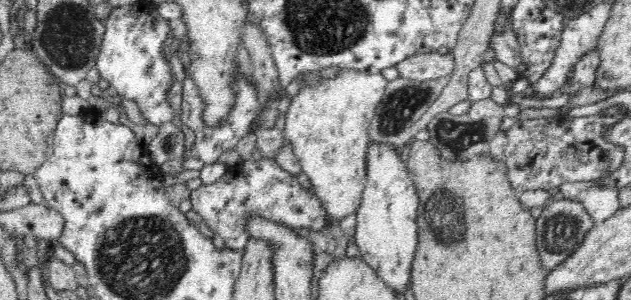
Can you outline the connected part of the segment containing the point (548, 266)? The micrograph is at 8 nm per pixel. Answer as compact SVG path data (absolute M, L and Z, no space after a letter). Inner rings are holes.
M572 199L553 200L546 204L535 219L536 249L542 267L546 272L552 271L557 265L565 262L584 241L585 235L594 226L591 215L580 201Z

